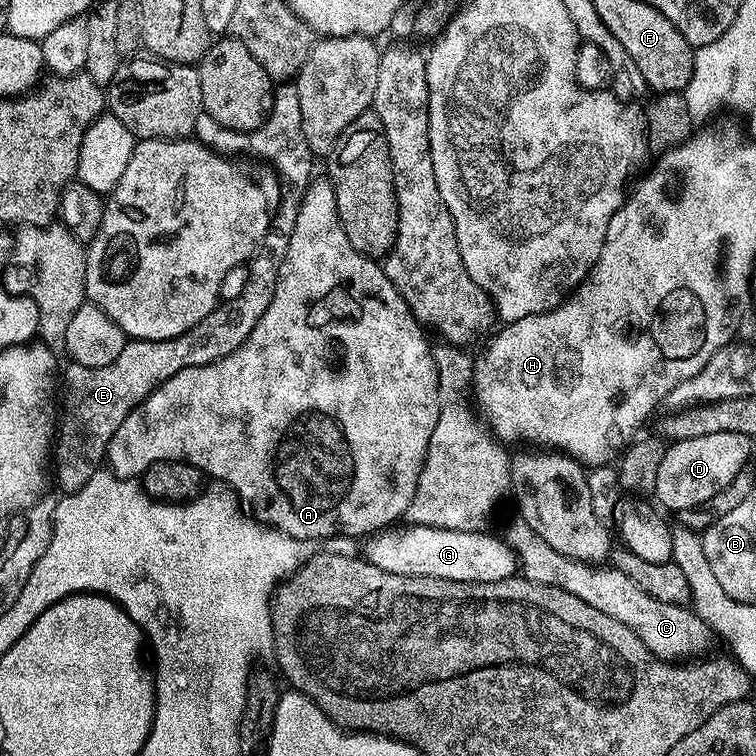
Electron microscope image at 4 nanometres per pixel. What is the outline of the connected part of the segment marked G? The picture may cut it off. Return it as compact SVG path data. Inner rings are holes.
M421 524L404 526L404 529L400 529L400 526L389 526L367 537L366 543L368 543L368 545L366 545L365 548L363 545L362 556L363 559L369 560L374 566L378 566L378 570L389 572L390 574L402 574L403 576L429 576L430 578L446 578L447 580L453 580L454 582L502 582L506 578L517 575L518 561L515 552L512 551L510 545L503 539L498 540L494 536L487 536L488 534L489 533L484 530L478 532L463 532L462 530L431 528L430 526L422 526Z

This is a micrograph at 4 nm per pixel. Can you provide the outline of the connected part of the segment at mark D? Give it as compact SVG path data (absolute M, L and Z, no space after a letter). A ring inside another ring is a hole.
M702 434L702 438L677 440L664 452L662 466L658 468L658 482L654 493L673 513L698 507L724 490L738 473L746 468L752 456L753 437L746 434Z

